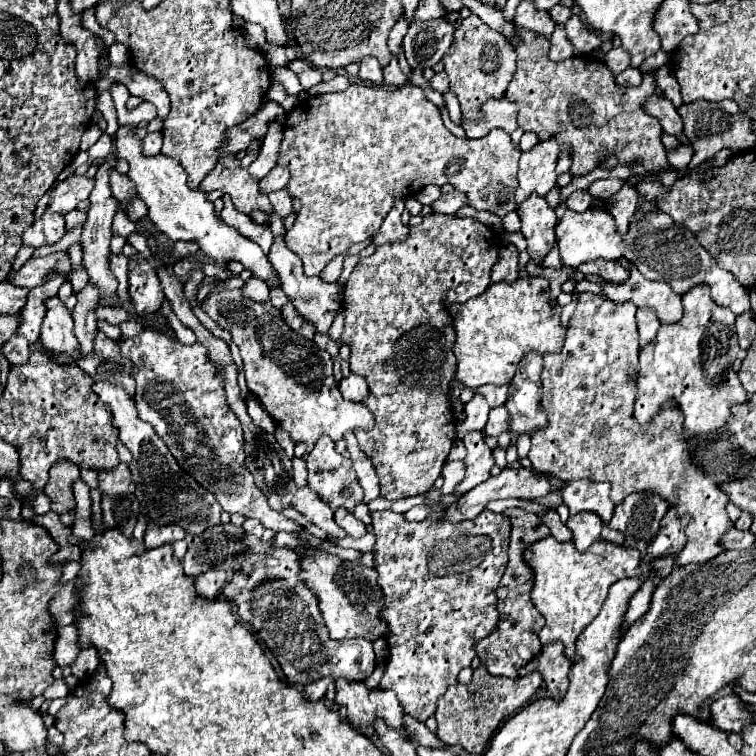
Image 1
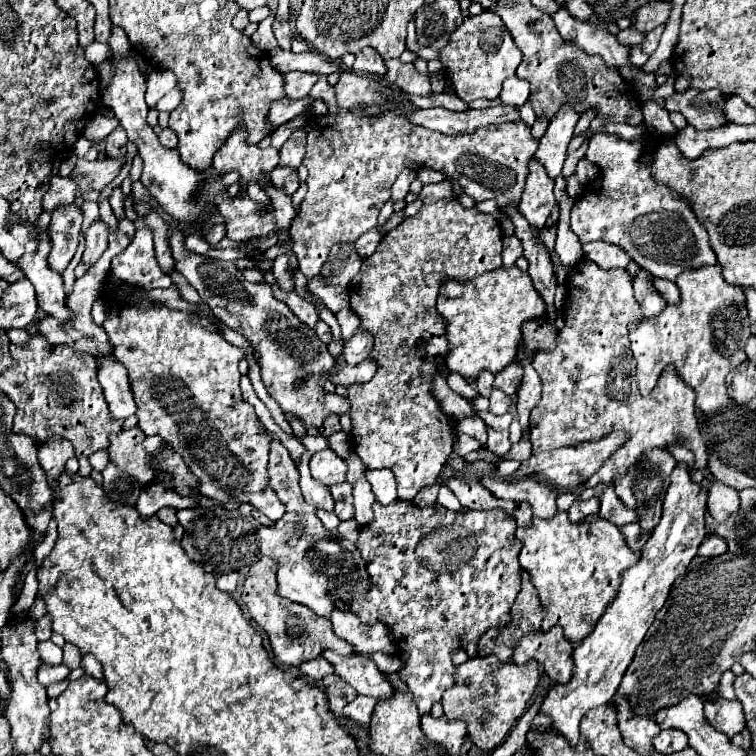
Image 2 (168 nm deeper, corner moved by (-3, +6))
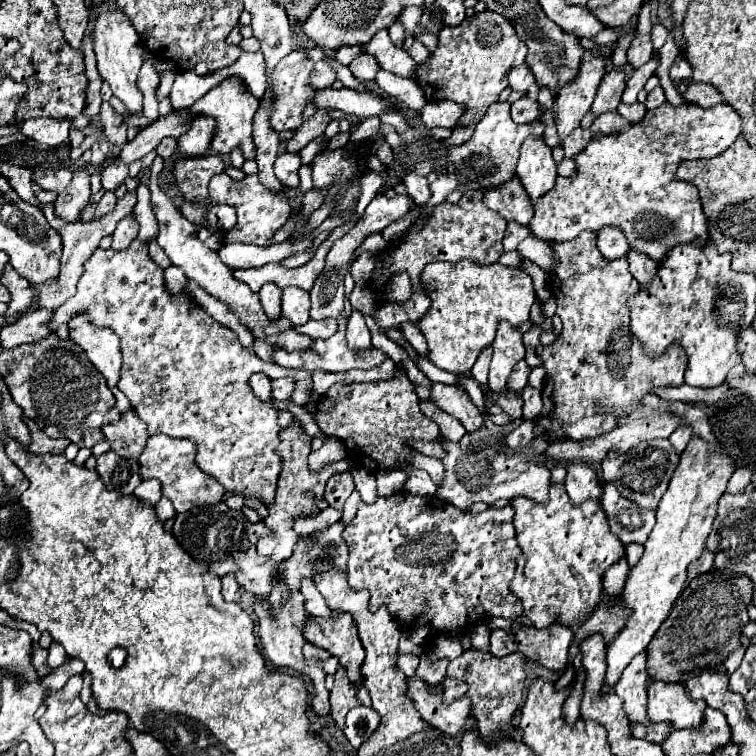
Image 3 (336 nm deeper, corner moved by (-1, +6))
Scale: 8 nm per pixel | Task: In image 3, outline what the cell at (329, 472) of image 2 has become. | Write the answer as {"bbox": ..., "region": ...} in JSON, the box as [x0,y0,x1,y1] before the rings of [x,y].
{"bbox":[309,436,347,472],"region":[[[331,436],[331,438],[327,438],[327,442],[317,452],[309,454],[309,468],[313,472],[317,472],[327,464],[333,464],[333,462],[345,460],[345,458],[347,458],[347,448],[345,448],[343,440]]]}

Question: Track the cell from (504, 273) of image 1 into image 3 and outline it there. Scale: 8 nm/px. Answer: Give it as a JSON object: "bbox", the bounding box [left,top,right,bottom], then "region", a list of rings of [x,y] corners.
{"bbox":[503,222,531,250],"region":[[[509,222],[507,224],[507,232],[505,232],[505,238],[503,238],[503,246],[505,250],[515,250],[517,244],[527,238],[531,234],[531,230],[527,226],[521,226],[517,222]]]}

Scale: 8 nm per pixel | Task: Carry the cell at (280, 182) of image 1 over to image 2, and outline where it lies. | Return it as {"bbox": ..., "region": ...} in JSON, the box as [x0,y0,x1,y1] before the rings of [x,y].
{"bbox":[279,128,305,170],"region":[[[305,128],[295,130],[289,140],[283,144],[283,148],[279,150],[279,166],[289,166],[291,170],[297,170],[301,160],[305,154]]]}

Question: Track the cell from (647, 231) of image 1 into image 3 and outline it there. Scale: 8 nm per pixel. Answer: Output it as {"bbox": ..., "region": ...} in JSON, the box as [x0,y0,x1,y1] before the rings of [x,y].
{"bbox":[529,102,739,262],"region":[[[665,102],[655,110],[647,110],[645,118],[633,124],[627,132],[601,136],[591,140],[583,154],[575,156],[577,172],[569,178],[557,178],[555,186],[547,194],[533,202],[535,214],[529,222],[531,232],[541,238],[541,230],[545,230],[545,240],[573,240],[575,234],[583,230],[597,232],[603,226],[619,226],[629,240],[629,246],[651,256],[655,262],[663,262],[667,252],[677,244],[689,242],[707,242],[707,220],[701,210],[701,200],[695,184],[681,182],[675,178],[675,172],[683,160],[699,160],[699,158],[713,158],[725,152],[739,136],[739,114],[727,104],[717,104],[713,108],[701,108],[697,104],[679,104],[671,106]]]}

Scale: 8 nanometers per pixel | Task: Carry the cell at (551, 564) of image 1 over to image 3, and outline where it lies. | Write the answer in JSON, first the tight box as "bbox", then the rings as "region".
{"bbox":[511,484,625,628],"region":[[[557,484],[551,486],[547,504],[533,502],[525,496],[515,496],[511,498],[511,506],[515,510],[513,524],[517,530],[517,544],[523,552],[523,564],[517,568],[515,578],[511,580],[511,592],[523,602],[525,616],[533,622],[535,628],[543,628],[553,622],[571,628],[581,626],[599,604],[603,590],[603,572],[625,554],[625,546],[611,532],[601,504],[597,500],[587,500],[579,506],[573,506],[565,484]]]}

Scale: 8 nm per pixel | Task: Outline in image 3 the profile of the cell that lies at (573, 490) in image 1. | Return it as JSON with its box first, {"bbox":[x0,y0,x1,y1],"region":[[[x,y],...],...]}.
{"bbox":[601,484,655,544],"region":[[[605,484],[603,488],[601,506],[607,514],[607,520],[611,522],[611,532],[617,534],[623,544],[645,544],[655,524],[655,510],[641,508],[635,502],[623,498],[611,484]]]}

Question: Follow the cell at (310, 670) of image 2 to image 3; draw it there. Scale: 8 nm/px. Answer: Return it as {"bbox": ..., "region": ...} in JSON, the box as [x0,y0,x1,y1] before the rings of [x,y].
{"bbox":[303,642,331,660],"region":[[[307,642],[307,644],[305,644],[303,654],[305,654],[305,658],[319,658],[319,660],[325,660],[325,658],[329,658],[329,656],[331,656],[327,650],[323,650],[323,648],[319,648],[319,646],[311,644],[311,642]]]}

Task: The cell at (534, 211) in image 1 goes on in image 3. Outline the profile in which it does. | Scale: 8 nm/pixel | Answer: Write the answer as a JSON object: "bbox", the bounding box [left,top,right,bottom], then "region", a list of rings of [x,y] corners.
{"bbox":[517,136,557,200],"region":[[[543,136],[527,138],[521,146],[521,156],[517,162],[517,176],[521,178],[531,200],[547,194],[555,186],[557,170],[551,156],[551,148],[545,144]]]}

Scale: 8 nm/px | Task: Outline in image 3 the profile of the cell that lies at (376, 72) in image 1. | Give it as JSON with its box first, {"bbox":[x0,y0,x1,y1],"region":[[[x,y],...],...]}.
{"bbox":[349,52,379,84],"region":[[[361,52],[351,64],[349,64],[349,70],[351,74],[363,82],[363,84],[369,84],[375,80],[375,74],[379,70],[379,64],[375,62],[375,58],[371,58],[367,52]]]}

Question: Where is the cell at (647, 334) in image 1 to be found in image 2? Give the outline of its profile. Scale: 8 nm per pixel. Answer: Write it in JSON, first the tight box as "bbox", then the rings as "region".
{"bbox":[633,270,667,318],"region":[[[639,270],[639,274],[633,278],[633,290],[637,302],[641,304],[643,316],[655,318],[655,314],[659,314],[667,306],[667,302],[661,298],[657,290],[653,290],[653,286],[649,286],[649,278],[651,274],[647,270]]]}

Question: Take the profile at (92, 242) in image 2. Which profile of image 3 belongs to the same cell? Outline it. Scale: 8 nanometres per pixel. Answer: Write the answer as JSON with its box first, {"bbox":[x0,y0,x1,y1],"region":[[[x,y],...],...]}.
{"bbox":[95,192,117,214],"region":[[[105,192],[105,196],[101,198],[101,202],[95,208],[95,214],[107,214],[107,212],[111,212],[115,208],[115,202],[117,202],[115,192]]]}

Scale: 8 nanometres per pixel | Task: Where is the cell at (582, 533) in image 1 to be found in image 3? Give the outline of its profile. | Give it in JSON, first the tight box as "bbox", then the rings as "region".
{"bbox":[565,462,603,504],"region":[[[583,462],[567,464],[565,486],[567,486],[567,492],[569,492],[573,504],[581,504],[589,498],[599,498],[603,494],[597,474]]]}

